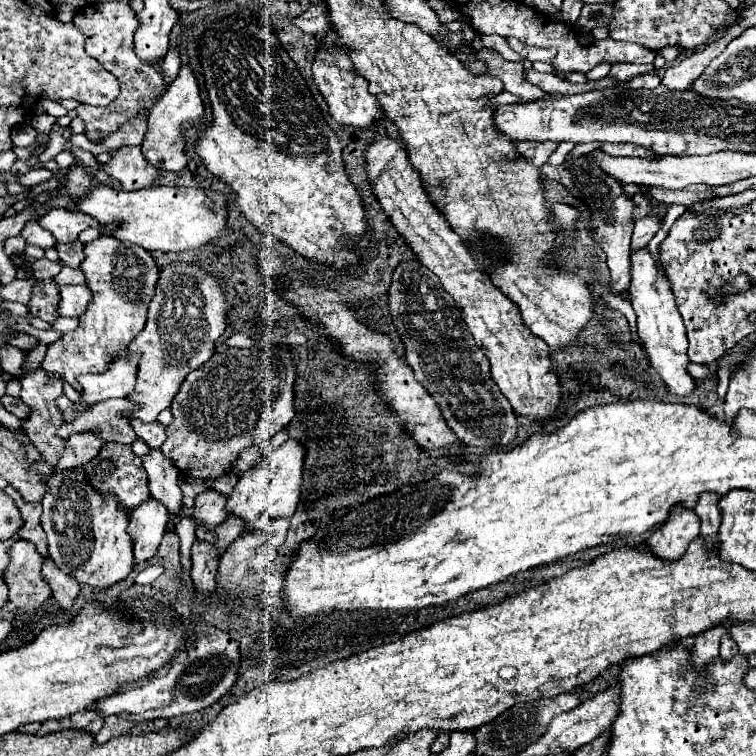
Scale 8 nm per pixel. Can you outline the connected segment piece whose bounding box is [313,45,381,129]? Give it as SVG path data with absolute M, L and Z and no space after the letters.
M321 45L317 59L313 63L313 77L329 105L329 113L333 115L333 119L337 123L369 129L369 125L377 119L377 113L381 111L381 107L379 107L377 99L367 91L367 81L363 77L355 75L353 61L349 59L347 49L335 47L335 51L329 51L325 45Z

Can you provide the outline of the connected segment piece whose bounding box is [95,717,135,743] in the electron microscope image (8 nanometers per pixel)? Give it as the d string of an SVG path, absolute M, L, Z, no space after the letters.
M107 717L107 719L103 721L101 731L95 735L95 741L97 741L97 743L105 743L105 741L109 741L111 737L117 737L117 735L127 733L133 725L135 725L135 723L133 723L133 721L127 721L127 719Z

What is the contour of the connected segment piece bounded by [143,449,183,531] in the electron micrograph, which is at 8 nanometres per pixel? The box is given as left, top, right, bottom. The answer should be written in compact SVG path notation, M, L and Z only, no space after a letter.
M159 449L149 451L149 455L143 457L143 467L149 475L149 493L153 499L165 505L169 513L167 521L167 531L175 531L175 523L183 515L183 505L181 505L181 489L177 485L179 471L171 465L167 457Z

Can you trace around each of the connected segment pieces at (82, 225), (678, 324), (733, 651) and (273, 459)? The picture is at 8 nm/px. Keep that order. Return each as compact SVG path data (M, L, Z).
M53 209L45 213L45 217L39 219L39 225L57 239L57 243L73 243L77 241L79 233L87 227L99 227L99 223L93 217L87 217L83 213L71 213L69 209Z
M643 247L631 251L631 281L629 281L629 301L637 313L637 329L639 337L645 343L645 351L649 355L651 365L659 373L659 377L667 383L667 389L675 395L689 395L695 389L695 381L687 375L685 367L687 359L687 335L683 319L677 311L667 275L657 267L655 257Z
M725 635L723 637L723 641L721 641L721 657L723 659L731 659L733 655L737 655L737 645L735 645L735 641L729 637L729 635Z
M295 439L285 441L269 459L259 459L257 465L239 477L233 493L227 499L225 511L243 519L245 531L271 533L271 521L291 517L299 503L299 485L303 481L303 457L305 449Z

